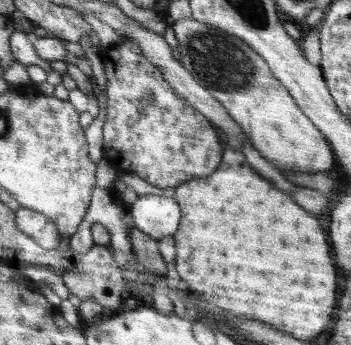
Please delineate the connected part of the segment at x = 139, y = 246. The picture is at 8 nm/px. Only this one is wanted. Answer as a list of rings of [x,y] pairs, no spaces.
[[[135,226],[130,228],[129,235],[132,252],[135,254],[137,263],[146,267],[146,271],[150,271],[150,273],[166,275],[167,267],[159,252],[159,242],[148,237]]]

